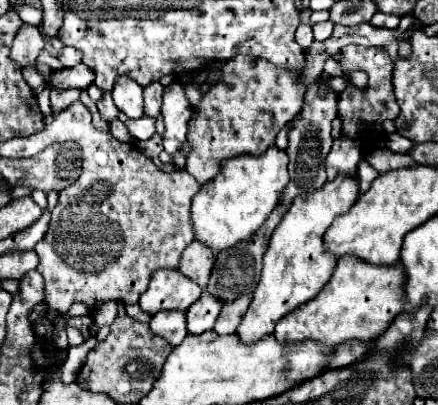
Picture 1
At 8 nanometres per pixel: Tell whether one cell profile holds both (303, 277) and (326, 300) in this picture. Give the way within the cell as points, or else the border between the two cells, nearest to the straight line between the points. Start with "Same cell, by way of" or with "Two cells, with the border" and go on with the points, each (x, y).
Two cells, with the border (286, 316), (293, 312), (294, 308), (298, 308), (298, 306), (305, 304), (308, 300), (312, 300), (322, 291), (322, 288), (332, 278), (339, 257)

